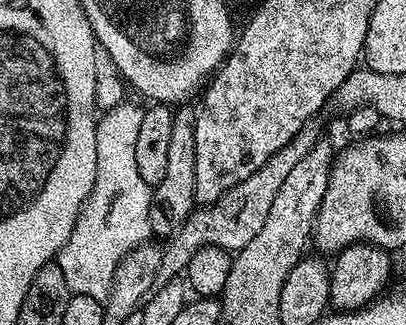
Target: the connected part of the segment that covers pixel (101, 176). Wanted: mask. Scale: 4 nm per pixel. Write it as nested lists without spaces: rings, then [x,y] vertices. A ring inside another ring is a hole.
[[[129,104],[116,105],[97,122],[95,187],[81,206],[71,239],[63,243],[55,258],[63,271],[63,279],[67,279],[70,294],[87,295],[102,303],[109,297],[121,261],[151,237],[149,212],[153,191],[150,185],[143,183],[143,175],[139,175],[135,164],[135,143],[145,109]]]

